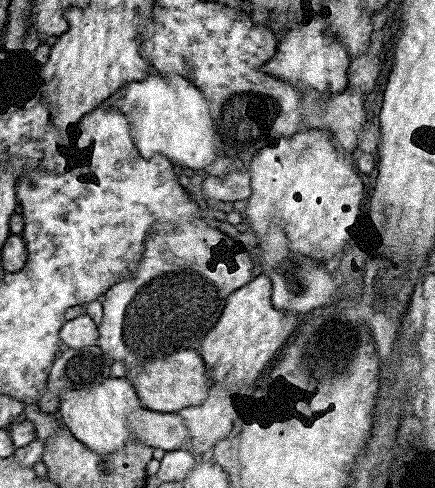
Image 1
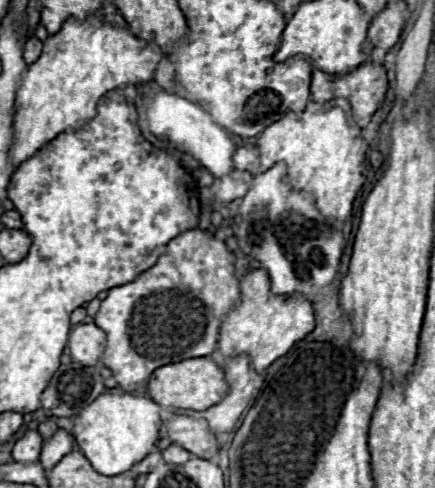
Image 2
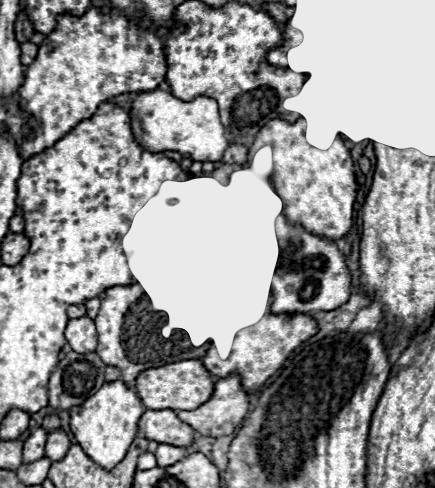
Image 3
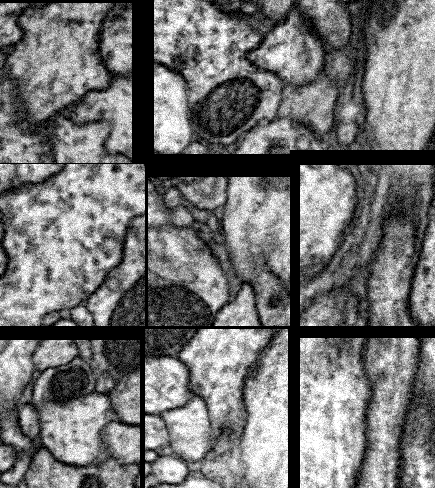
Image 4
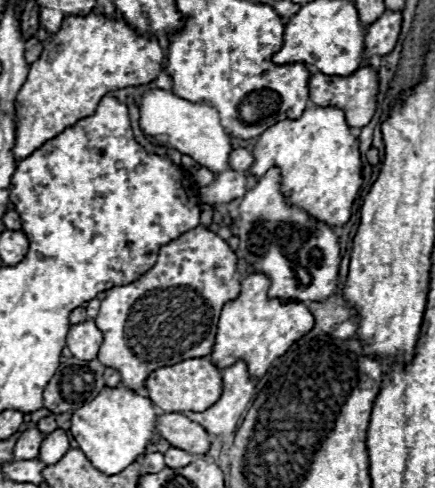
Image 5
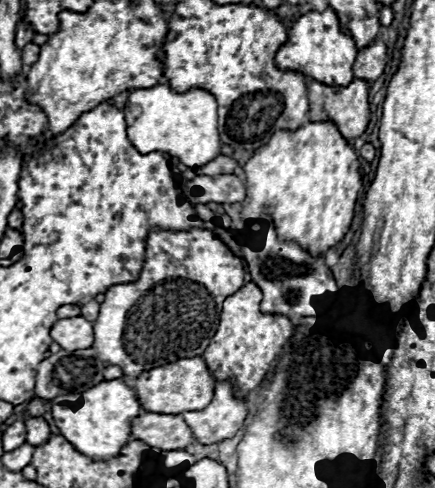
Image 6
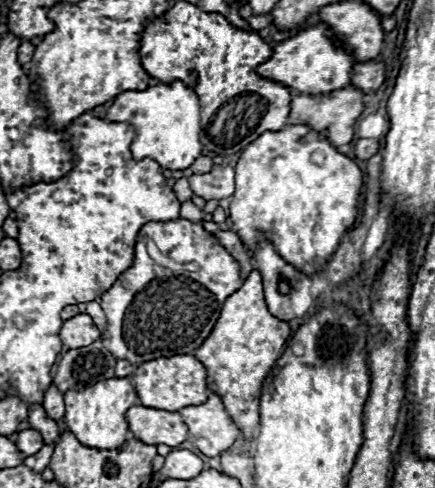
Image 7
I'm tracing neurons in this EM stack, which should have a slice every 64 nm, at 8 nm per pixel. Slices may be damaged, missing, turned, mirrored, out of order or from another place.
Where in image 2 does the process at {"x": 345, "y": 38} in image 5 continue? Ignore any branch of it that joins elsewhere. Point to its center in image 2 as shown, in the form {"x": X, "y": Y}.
{"x": 333, "y": 31}

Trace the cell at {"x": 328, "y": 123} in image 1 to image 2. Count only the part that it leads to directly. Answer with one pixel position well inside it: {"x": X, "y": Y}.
{"x": 365, "y": 87}

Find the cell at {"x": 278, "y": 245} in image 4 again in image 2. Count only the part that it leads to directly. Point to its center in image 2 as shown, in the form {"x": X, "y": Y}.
{"x": 324, "y": 149}

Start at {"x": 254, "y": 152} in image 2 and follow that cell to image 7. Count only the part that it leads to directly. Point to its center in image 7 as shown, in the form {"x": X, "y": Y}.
{"x": 202, "y": 165}

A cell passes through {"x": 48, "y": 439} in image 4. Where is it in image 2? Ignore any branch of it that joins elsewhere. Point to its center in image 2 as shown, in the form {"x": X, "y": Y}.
{"x": 117, "y": 433}

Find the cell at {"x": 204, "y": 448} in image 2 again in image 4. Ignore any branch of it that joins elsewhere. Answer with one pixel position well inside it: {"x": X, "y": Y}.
{"x": 131, "y": 445}

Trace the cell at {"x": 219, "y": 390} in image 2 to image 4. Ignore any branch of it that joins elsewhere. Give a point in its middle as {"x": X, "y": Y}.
{"x": 150, "y": 386}

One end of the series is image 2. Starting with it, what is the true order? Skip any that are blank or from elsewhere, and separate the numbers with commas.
2, 5, 3, 6, 1, 7, 4

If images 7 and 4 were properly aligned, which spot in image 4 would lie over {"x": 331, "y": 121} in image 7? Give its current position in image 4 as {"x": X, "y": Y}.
{"x": 312, "y": 107}

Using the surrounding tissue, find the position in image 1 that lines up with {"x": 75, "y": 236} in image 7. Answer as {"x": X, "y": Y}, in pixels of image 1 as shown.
{"x": 81, "y": 233}

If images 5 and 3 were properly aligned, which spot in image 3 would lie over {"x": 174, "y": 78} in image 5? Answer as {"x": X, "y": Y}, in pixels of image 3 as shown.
{"x": 177, "y": 82}

